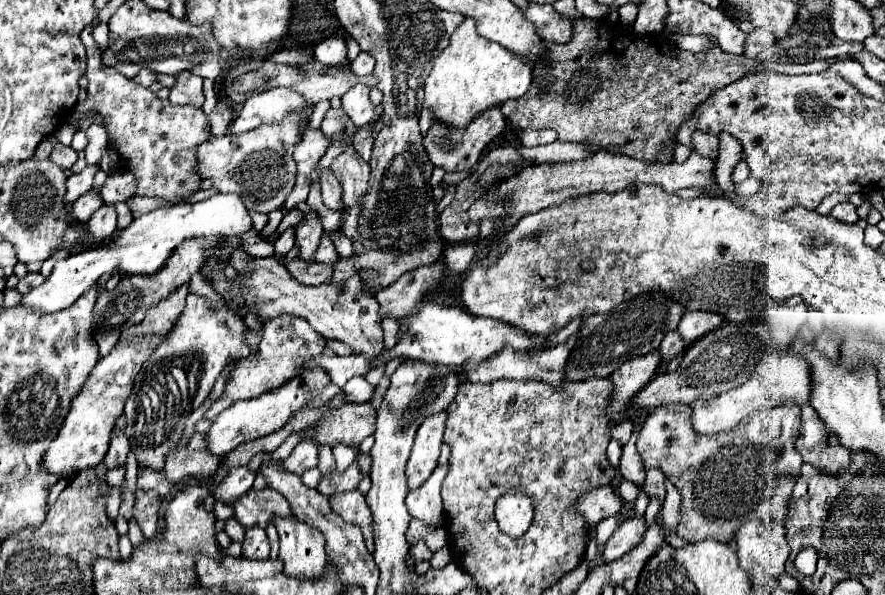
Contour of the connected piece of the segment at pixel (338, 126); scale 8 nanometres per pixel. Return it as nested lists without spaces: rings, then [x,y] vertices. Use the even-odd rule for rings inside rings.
[[[330,108],[330,110],[326,112],[326,116],[324,116],[324,122],[322,122],[320,130],[324,132],[324,136],[328,136],[328,138],[332,140],[334,134],[346,130],[346,122],[348,122],[348,120],[350,120],[350,118],[346,116],[346,112],[344,112],[342,108],[340,108],[340,110]]]

